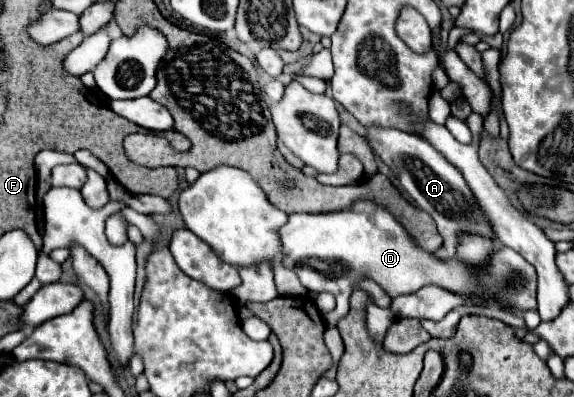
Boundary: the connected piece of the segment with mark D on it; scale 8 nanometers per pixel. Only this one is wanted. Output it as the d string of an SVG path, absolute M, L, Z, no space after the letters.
M356 201L346 211L324 215L292 213L278 233L282 239L282 265L294 271L308 291L330 291L336 297L336 309L324 317L328 327L335 327L349 312L352 285L360 277L374 279L390 297L416 293L432 283L454 293L484 293L502 307L536 309L536 271L516 251L498 251L484 269L468 269L454 259L448 263L436 261L432 253L422 251L408 237L398 221L392 221L384 207L372 201Z

